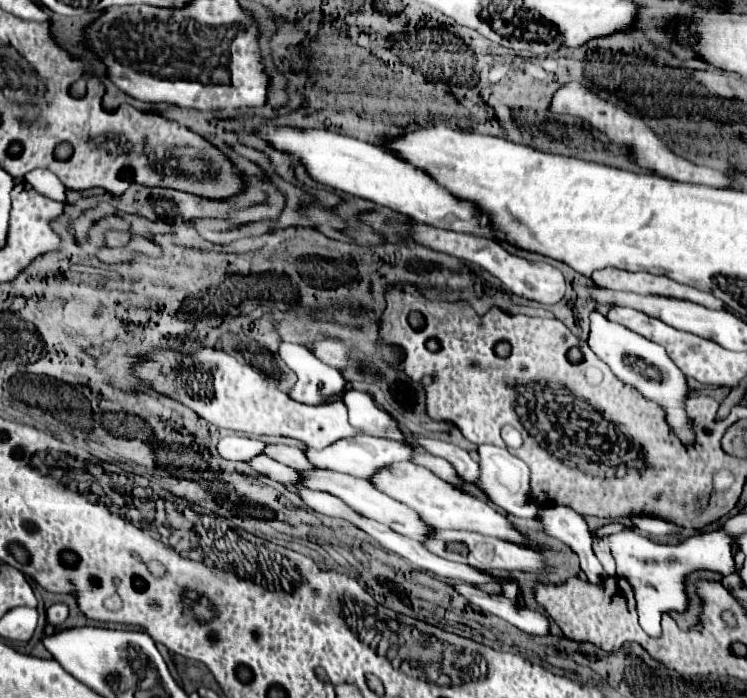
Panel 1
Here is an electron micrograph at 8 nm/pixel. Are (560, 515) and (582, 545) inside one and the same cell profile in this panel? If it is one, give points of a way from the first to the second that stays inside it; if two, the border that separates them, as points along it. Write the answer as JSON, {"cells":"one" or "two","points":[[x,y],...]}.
{"cells":"one","points":[[573,524]]}

